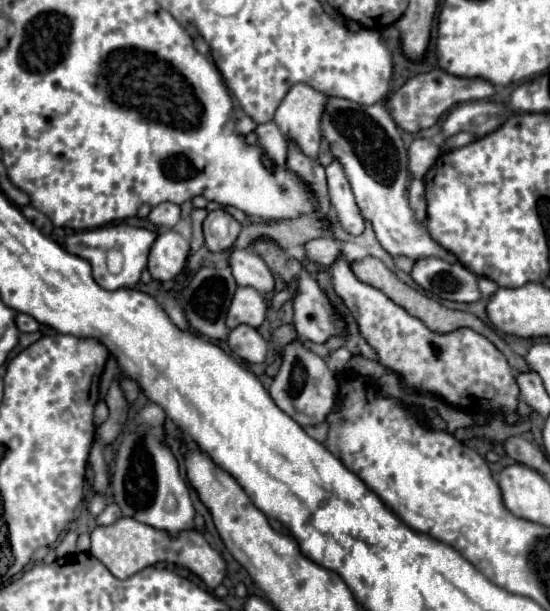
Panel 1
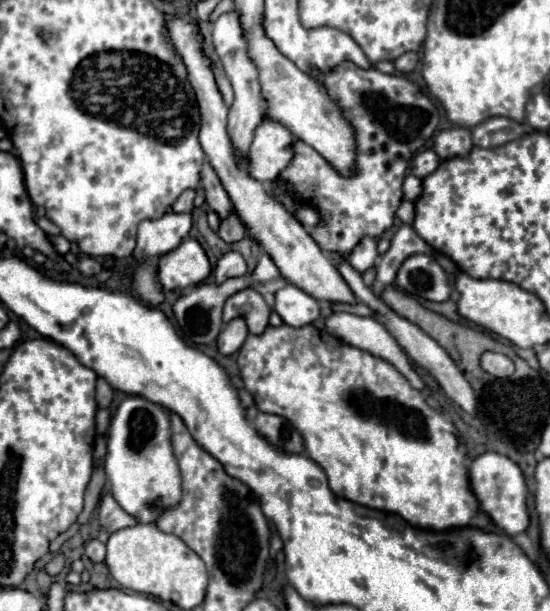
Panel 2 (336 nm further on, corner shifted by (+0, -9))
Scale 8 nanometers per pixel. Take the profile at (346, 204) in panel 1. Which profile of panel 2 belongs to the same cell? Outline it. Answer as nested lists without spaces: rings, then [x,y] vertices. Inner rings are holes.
[[[364,238],[364,240],[354,248],[354,252],[350,254],[348,262],[350,262],[350,266],[352,266],[356,272],[364,274],[366,270],[370,270],[370,268],[374,266],[376,256],[378,256],[376,242],[374,242],[372,238]]]

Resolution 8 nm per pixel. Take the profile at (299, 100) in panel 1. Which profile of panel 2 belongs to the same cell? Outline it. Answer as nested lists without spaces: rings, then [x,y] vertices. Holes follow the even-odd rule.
[[[264,120],[256,132],[248,152],[248,174],[260,182],[272,182],[288,166],[294,156],[290,148],[294,136],[278,122]]]

